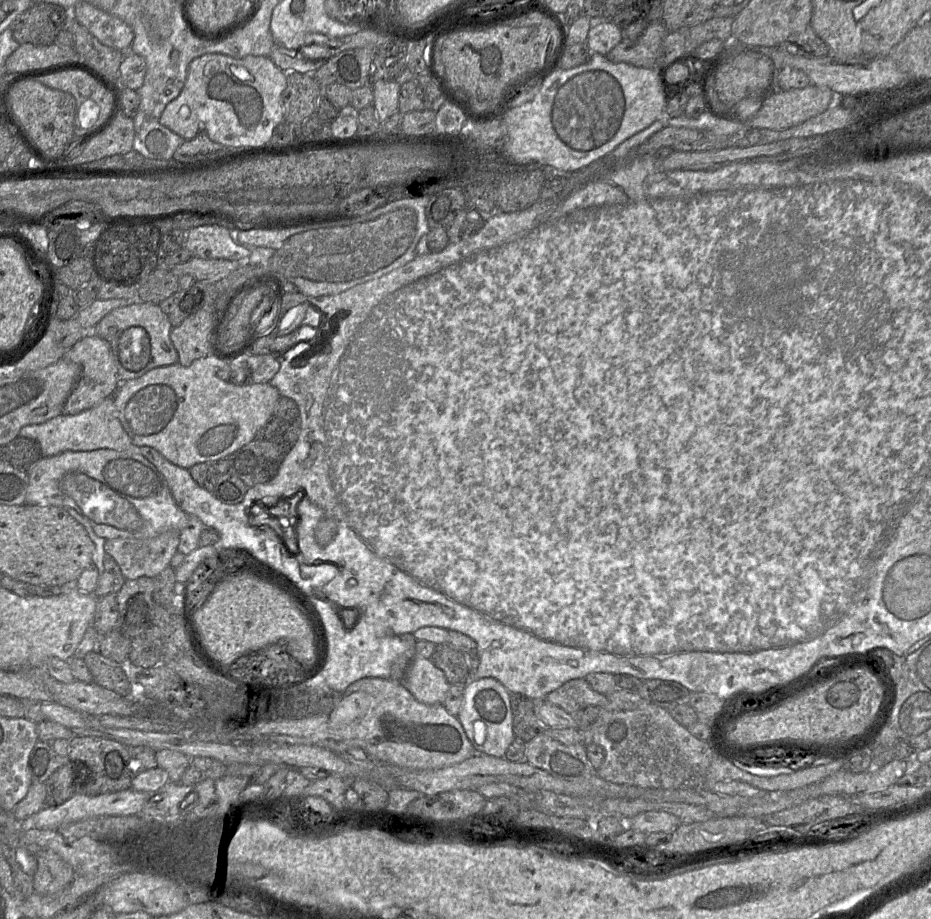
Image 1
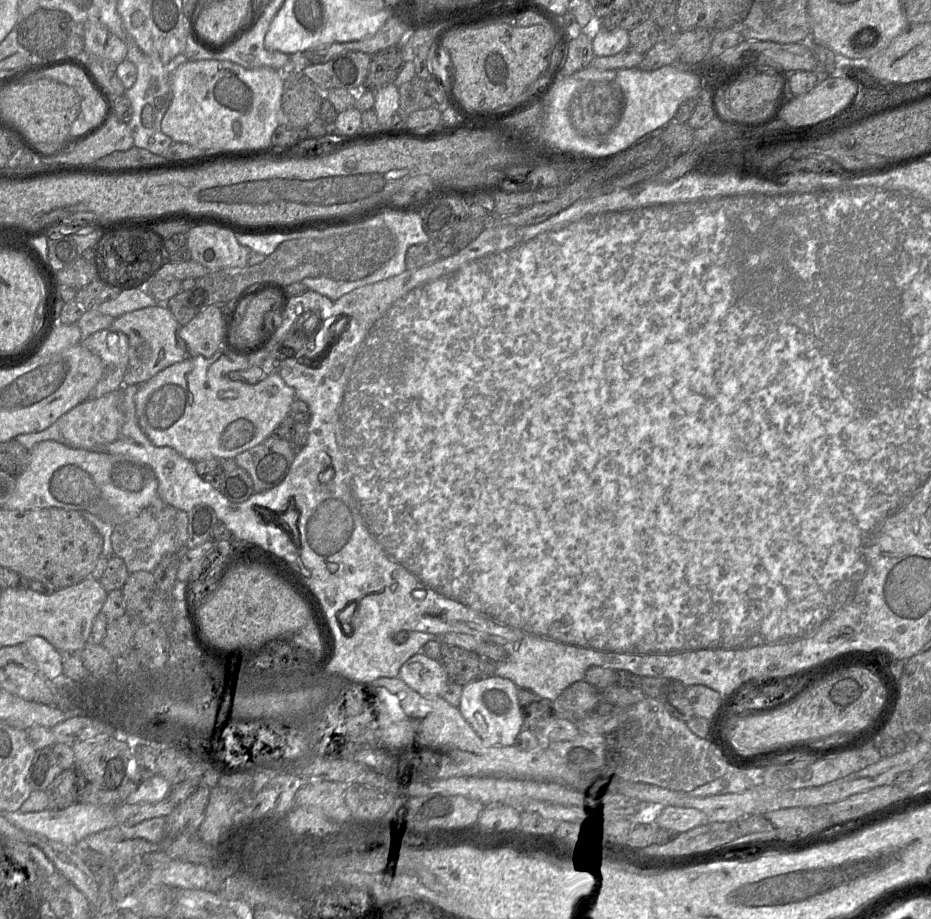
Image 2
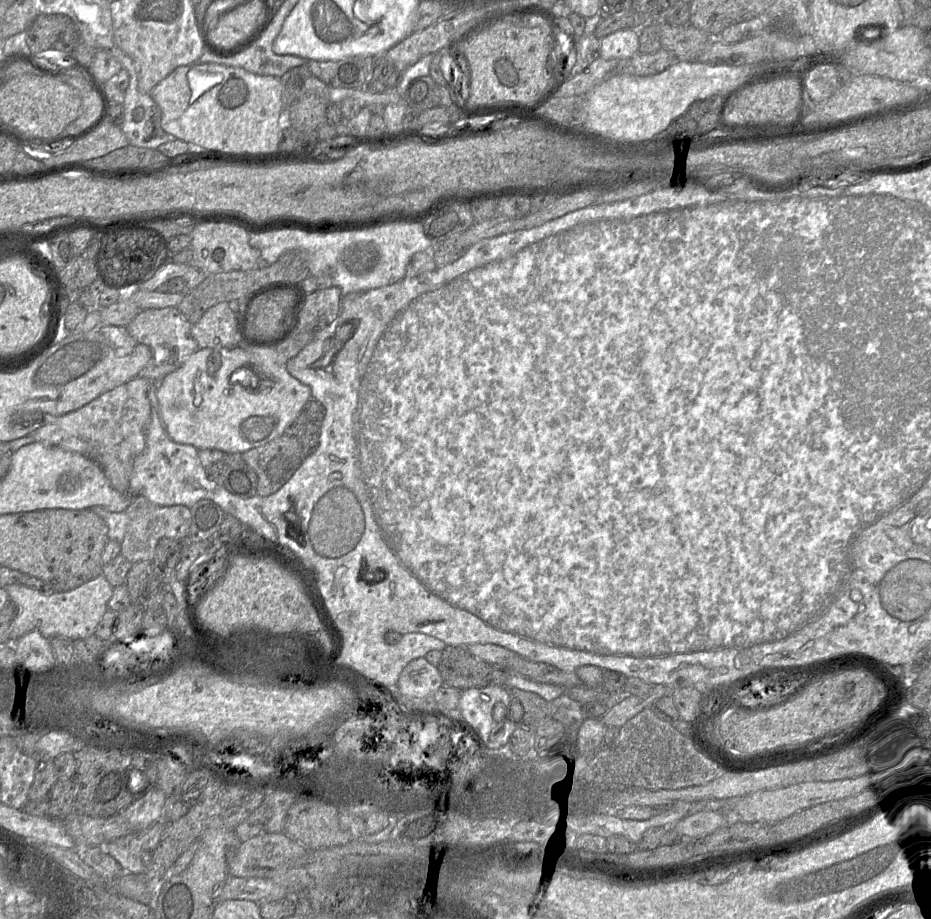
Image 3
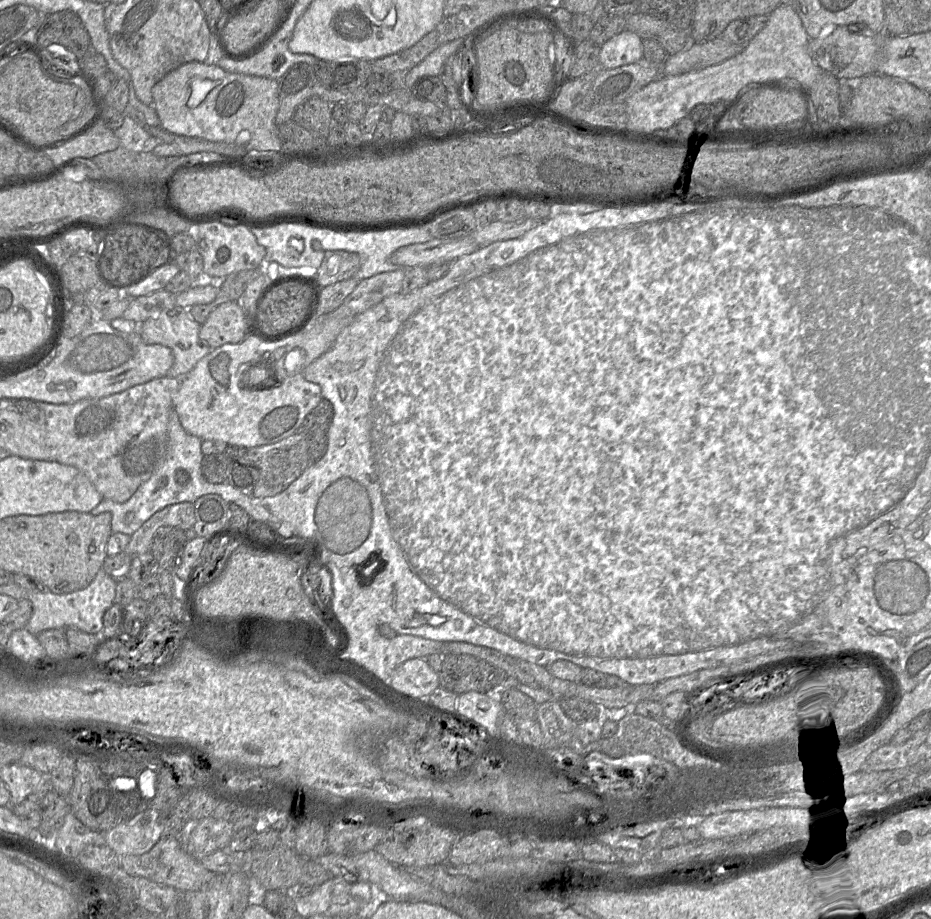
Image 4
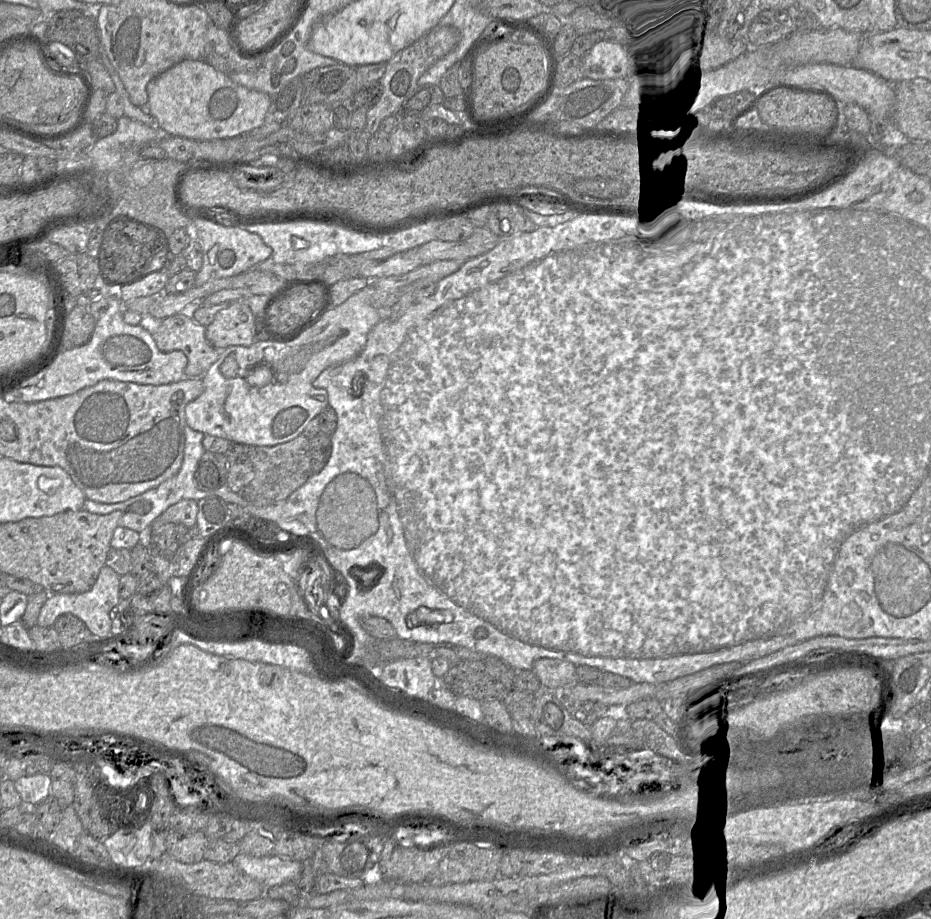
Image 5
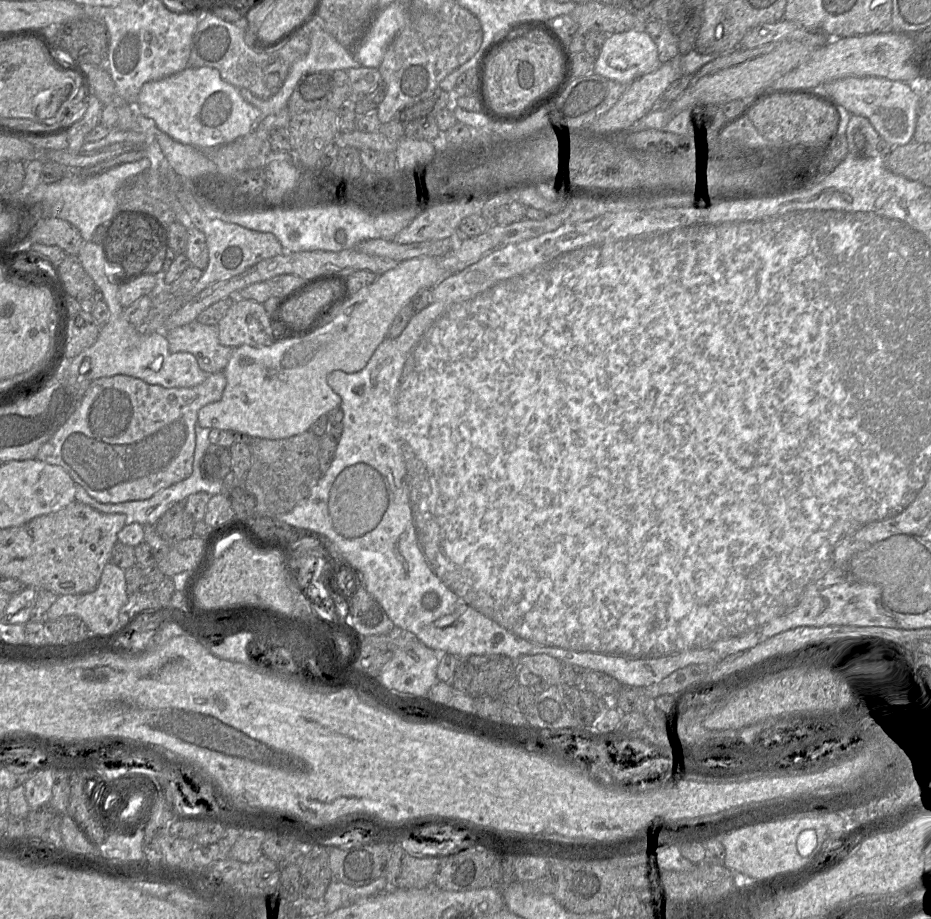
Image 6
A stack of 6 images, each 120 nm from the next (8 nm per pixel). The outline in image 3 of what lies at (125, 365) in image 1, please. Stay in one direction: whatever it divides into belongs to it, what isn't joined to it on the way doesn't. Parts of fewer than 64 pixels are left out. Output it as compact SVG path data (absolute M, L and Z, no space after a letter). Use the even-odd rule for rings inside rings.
M176 307L145 309L141 311L127 326L129 334L139 344L152 349L152 358L139 372L137 377L159 383L167 374L178 369L186 359L199 348L191 334L192 325Z

